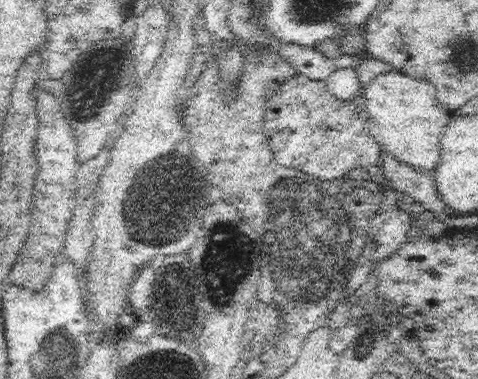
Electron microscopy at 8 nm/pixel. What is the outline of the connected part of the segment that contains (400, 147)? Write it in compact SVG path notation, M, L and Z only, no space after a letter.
M393 70L363 87L360 97L368 106L370 134L376 142L384 144L386 152L390 152L394 160L428 172L435 170L442 154L442 133L450 115L437 101L434 86Z

